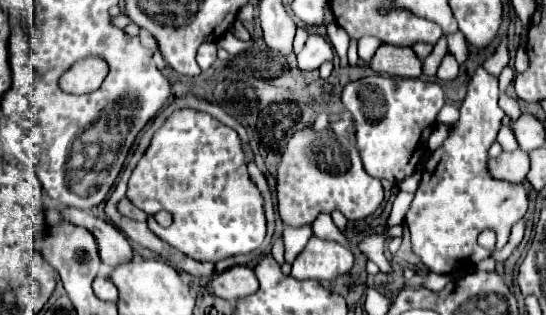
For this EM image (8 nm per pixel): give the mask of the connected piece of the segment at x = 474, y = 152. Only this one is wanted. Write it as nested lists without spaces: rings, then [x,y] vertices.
[[[478,67],[468,85],[468,95],[460,107],[460,119],[454,125],[450,125],[448,137],[436,149],[436,165],[424,167],[420,187],[406,213],[406,225],[412,237],[412,251],[420,257],[420,261],[432,273],[446,275],[458,269],[462,261],[468,261],[478,249],[476,237],[484,229],[490,229],[496,233],[498,249],[504,247],[508,243],[512,225],[518,219],[522,219],[522,215],[528,209],[528,197],[524,191],[524,183],[508,183],[508,181],[492,179],[492,175],[488,175],[488,149],[496,141],[496,135],[502,127],[502,117],[504,117],[504,111],[498,107],[498,79],[486,73],[482,67]]]

